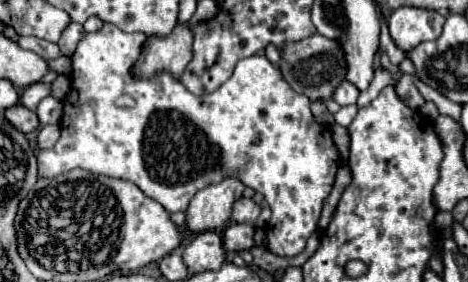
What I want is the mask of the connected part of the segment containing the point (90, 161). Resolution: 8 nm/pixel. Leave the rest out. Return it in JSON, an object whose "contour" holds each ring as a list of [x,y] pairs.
{"contour":[[[105,23],[99,31],[95,33],[87,33],[81,43],[77,45],[77,51],[73,53],[73,71],[71,71],[71,91],[69,95],[65,97],[65,111],[63,111],[63,121],[61,121],[61,137],[59,141],[55,143],[55,147],[51,149],[43,149],[43,151],[37,151],[37,165],[39,165],[39,177],[57,177],[57,175],[63,175],[75,167],[81,167],[81,169],[87,169],[91,173],[99,173],[99,175],[107,175],[107,177],[115,177],[115,179],[123,179],[123,181],[131,181],[135,183],[147,197],[155,199],[157,203],[163,205],[163,209],[167,213],[177,213],[177,211],[185,211],[189,201],[193,199],[193,195],[213,183],[221,183],[229,177],[235,177],[239,179],[245,187],[251,187],[253,191],[257,193],[263,193],[265,201],[269,203],[273,215],[271,215],[271,221],[269,221],[269,227],[267,227],[267,249],[279,257],[295,257],[299,255],[305,245],[307,245],[307,239],[315,233],[317,229],[317,221],[319,221],[319,215],[321,215],[321,207],[323,207],[323,201],[327,199],[327,195],[331,193],[331,187],[333,187],[333,181],[335,181],[335,173],[337,173],[337,167],[339,167],[339,153],[337,153],[337,147],[333,143],[333,137],[331,137],[331,131],[323,125],[319,125],[311,113],[311,101],[307,95],[301,95],[297,91],[291,89],[291,85],[285,81],[283,73],[279,67],[273,67],[267,57],[259,57],[259,55],[253,55],[253,57],[247,57],[247,59],[241,59],[233,71],[233,75],[213,93],[207,93],[203,97],[197,97],[193,93],[189,93],[181,83],[179,79],[171,77],[169,73],[159,73],[155,75],[153,79],[137,79],[133,73],[131,73],[131,67],[135,63],[135,59],[141,55],[141,45],[143,45],[143,33],[125,33],[121,31],[119,27],[111,25],[111,23]]]}

